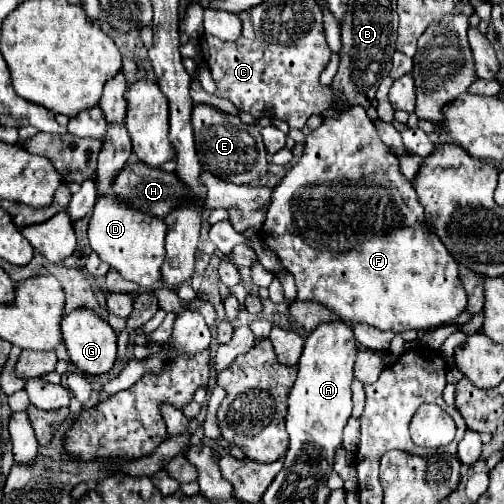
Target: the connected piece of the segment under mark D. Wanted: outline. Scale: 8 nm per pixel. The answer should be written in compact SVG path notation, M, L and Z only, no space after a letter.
M100 196L96 200L88 224L90 246L100 256L100 260L116 268L124 280L144 286L144 270L154 270L154 266L158 266L154 262L158 262L158 254L162 254L164 250L164 236L166 236L164 220L158 220L156 216L144 216L144 212L134 212L120 204L114 196Z

